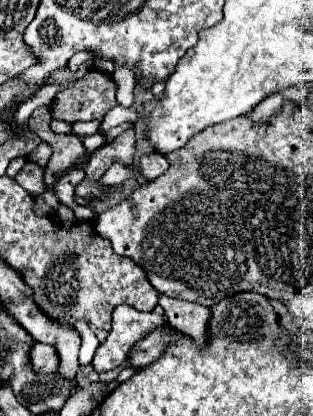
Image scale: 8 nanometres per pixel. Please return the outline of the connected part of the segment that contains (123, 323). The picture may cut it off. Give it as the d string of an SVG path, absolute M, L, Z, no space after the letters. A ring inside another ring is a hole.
M117 305L113 309L113 321L111 321L111 331L107 339L99 345L95 357L93 357L93 369L97 373L109 371L125 363L127 351L143 339L155 325L163 325L167 321L165 315L155 315L155 313L145 313L137 311L129 305Z

